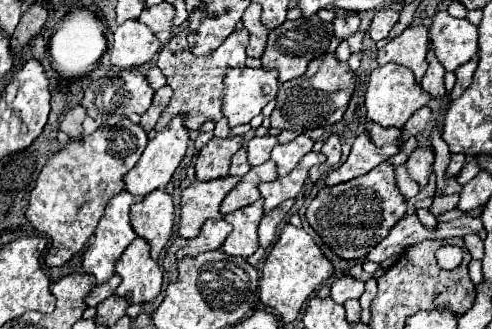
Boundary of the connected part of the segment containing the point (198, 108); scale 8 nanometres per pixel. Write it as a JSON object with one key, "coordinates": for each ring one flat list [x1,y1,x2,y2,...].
{"coordinates":[[188,27,180,29,178,33,172,35,172,39,158,53,158,63,156,65,162,69,164,77,168,79,168,85,174,91,170,105,164,109,162,117,158,119,160,121,156,125,158,133,178,113,182,113,186,117,186,127,190,127,190,129,200,129,202,123,206,123,208,119,220,121,222,119,222,95,224,95,224,75,226,75,226,69,230,69,230,67,244,67,246,65,248,31,244,27,232,31,228,35,228,39,214,53,200,55,200,57,192,55,192,51,188,47,188,41,186,41,188,33,190,33]]}

